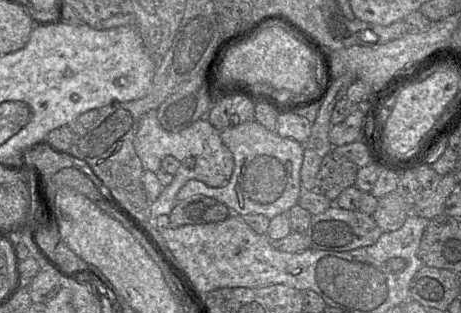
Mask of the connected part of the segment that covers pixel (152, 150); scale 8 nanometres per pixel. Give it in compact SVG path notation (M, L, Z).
M150 110L139 121L133 147L144 171L160 170L161 161L167 155L173 156L179 162L179 168L173 175L172 182L163 187L158 198L150 204L151 220L171 213L176 205L176 195L187 181L194 179L209 187L224 187L229 182L234 168L232 153L223 144L220 132L208 122L206 116L179 132L168 132L159 124L157 111Z

